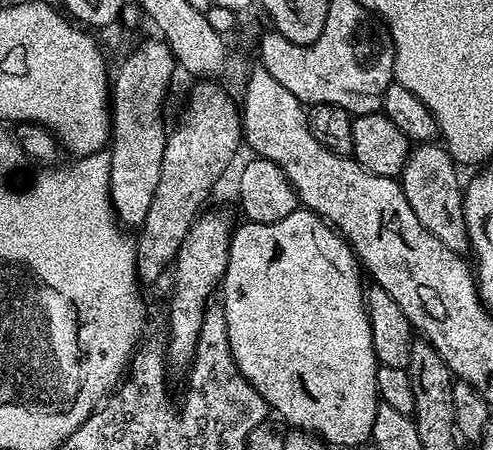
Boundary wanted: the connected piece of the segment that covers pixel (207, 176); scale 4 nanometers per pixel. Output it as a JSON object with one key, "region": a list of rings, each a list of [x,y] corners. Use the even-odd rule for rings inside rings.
{"region":[[[197,81],[193,87],[193,92],[189,95],[189,104],[185,107],[185,112],[181,115],[181,124],[178,125],[177,131],[170,130],[165,136],[165,148],[163,149],[163,169],[159,173],[159,185],[155,188],[155,197],[151,197],[151,209],[147,209],[147,217],[141,222],[139,230],[135,235],[137,245],[137,278],[142,284],[153,283],[161,274],[170,270],[171,264],[176,260],[179,249],[183,245],[183,237],[187,237],[187,229],[191,229],[191,225],[202,214],[203,206],[201,202],[208,197],[213,191],[213,186],[221,179],[221,174],[228,169],[233,163],[233,158],[237,155],[237,150],[243,147],[243,136],[241,134],[241,112],[239,103],[236,98],[233,99],[217,84],[217,81]]]}

